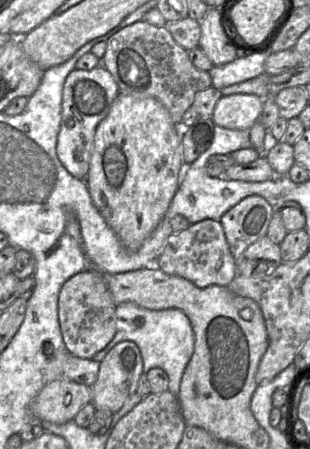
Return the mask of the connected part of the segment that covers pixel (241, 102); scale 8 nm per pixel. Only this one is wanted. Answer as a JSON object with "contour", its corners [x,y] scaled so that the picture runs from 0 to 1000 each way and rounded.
{"contour":[[[816,209],[716,214],[687,247],[694,278],[732,287],[800,290],[835,267],[848,218]]]}

